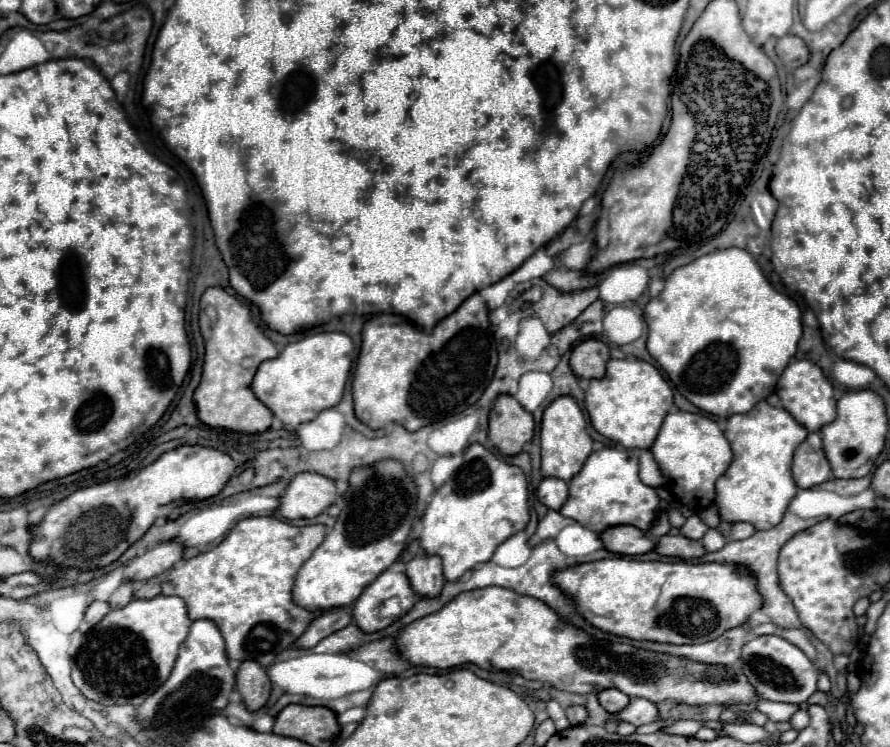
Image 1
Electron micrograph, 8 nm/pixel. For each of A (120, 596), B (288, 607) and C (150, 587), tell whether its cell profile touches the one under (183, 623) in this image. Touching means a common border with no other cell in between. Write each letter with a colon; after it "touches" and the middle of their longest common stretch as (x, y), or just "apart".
A: touches (123, 606)
B: touches (182, 600)
C: touches (147, 598)

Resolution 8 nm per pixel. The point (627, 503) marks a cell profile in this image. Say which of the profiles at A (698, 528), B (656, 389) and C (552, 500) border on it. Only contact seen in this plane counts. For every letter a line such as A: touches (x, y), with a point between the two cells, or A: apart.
A: apart
B: touches (624, 447)
C: touches (567, 496)

